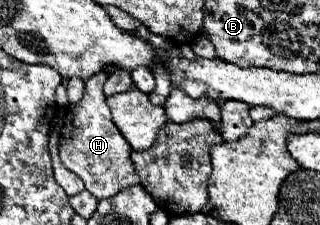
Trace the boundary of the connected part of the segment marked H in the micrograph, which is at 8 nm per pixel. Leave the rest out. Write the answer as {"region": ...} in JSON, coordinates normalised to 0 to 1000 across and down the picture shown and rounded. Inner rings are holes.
{"region":[[[313,320],[313,338],[288,338],[288,356],[269,364],[269,409],[250,444],[250,462],[219,471],[206,551],[188,596],[188,711],[194,729],[231,764],[269,827],[269,844],[300,871],[306,889],[363,871],[369,853],[438,818],[438,782],[425,773],[425,747],[413,729],[413,658],[375,604],[375,578],[350,542],[344,480],[331,462],[325,427],[325,364],[344,338],[344,320]]]}

